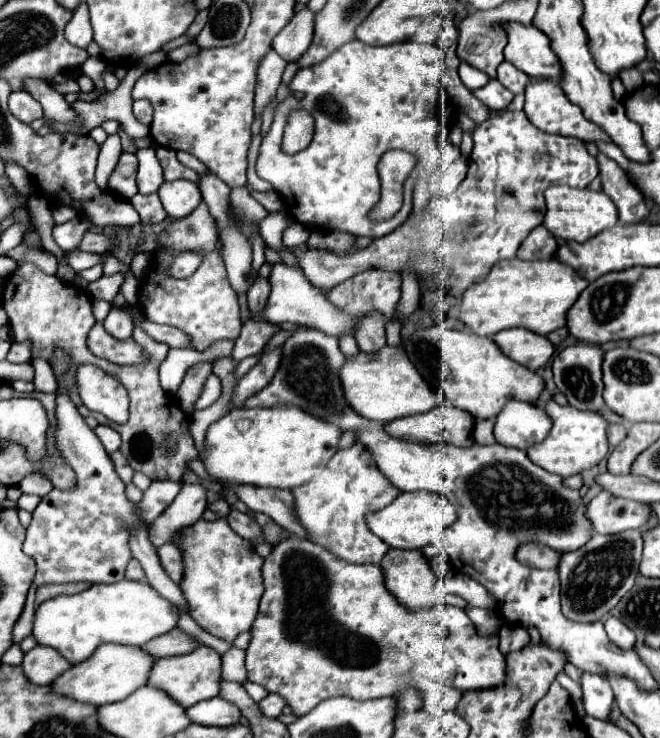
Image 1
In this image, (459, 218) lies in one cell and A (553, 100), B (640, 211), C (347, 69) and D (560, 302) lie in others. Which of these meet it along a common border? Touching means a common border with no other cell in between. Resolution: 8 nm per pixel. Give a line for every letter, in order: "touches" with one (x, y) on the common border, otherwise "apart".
A: touches (549, 132)
B: touches (597, 165)
C: touches (394, 228)
D: touches (485, 277)

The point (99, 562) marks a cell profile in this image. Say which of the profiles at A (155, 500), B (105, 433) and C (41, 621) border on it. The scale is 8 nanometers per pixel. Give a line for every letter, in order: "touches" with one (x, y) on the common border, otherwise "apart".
A: touches (138, 511)
B: touches (100, 441)
C: touches (108, 583)

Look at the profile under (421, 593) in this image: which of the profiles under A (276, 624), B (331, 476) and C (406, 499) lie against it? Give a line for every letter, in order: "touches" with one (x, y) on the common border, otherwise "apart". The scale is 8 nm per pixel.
A: touches (397, 599)
B: touches (383, 555)
C: touches (404, 548)

